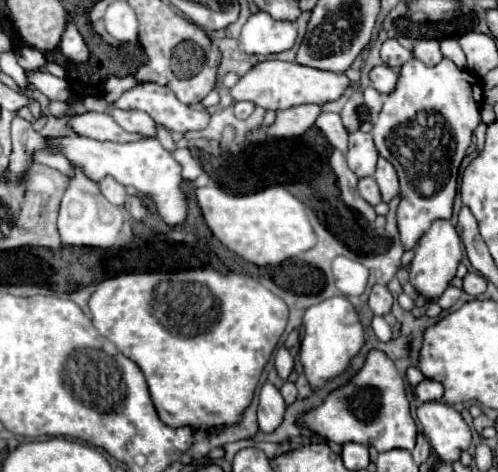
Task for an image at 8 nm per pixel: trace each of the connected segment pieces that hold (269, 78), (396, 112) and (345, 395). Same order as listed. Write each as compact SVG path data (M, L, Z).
M262 61L254 65L240 81L230 89L232 99L236 101L252 101L264 109L288 109L296 105L324 105L330 101L336 101L344 95L344 91L350 87L350 79L344 73L330 73L330 71L320 71L296 63L286 63L286 61Z
M412 57L402 67L396 89L384 97L384 107L374 119L372 137L378 153L398 171L398 229L404 249L414 249L434 219L452 217L458 167L466 155L476 125L482 121L480 105L480 79L458 69L450 59L426 67Z
M378 349L366 355L362 369L358 369L346 385L334 389L318 407L312 407L298 417L298 425L322 435L324 439L344 445L348 441L374 447L378 453L390 449L412 451L416 445L416 423L410 415L404 381L392 359Z

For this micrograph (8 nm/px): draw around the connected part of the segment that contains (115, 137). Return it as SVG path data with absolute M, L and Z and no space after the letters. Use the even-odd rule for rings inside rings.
M84 113L68 119L70 127L84 137L92 137L98 141L116 141L116 143L126 143L126 141L140 141L144 135L138 133L128 133L124 131L112 117L106 113Z

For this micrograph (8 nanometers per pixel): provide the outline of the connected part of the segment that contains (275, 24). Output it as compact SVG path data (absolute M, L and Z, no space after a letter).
M254 13L244 23L240 33L240 47L254 55L274 55L286 51L296 41L296 27L290 21L274 21L268 13Z

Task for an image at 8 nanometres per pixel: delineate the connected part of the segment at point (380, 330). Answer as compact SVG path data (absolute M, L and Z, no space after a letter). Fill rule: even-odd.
M374 317L372 319L372 329L374 329L374 333L376 333L376 337L380 341L390 341L392 339L392 329L382 317Z

